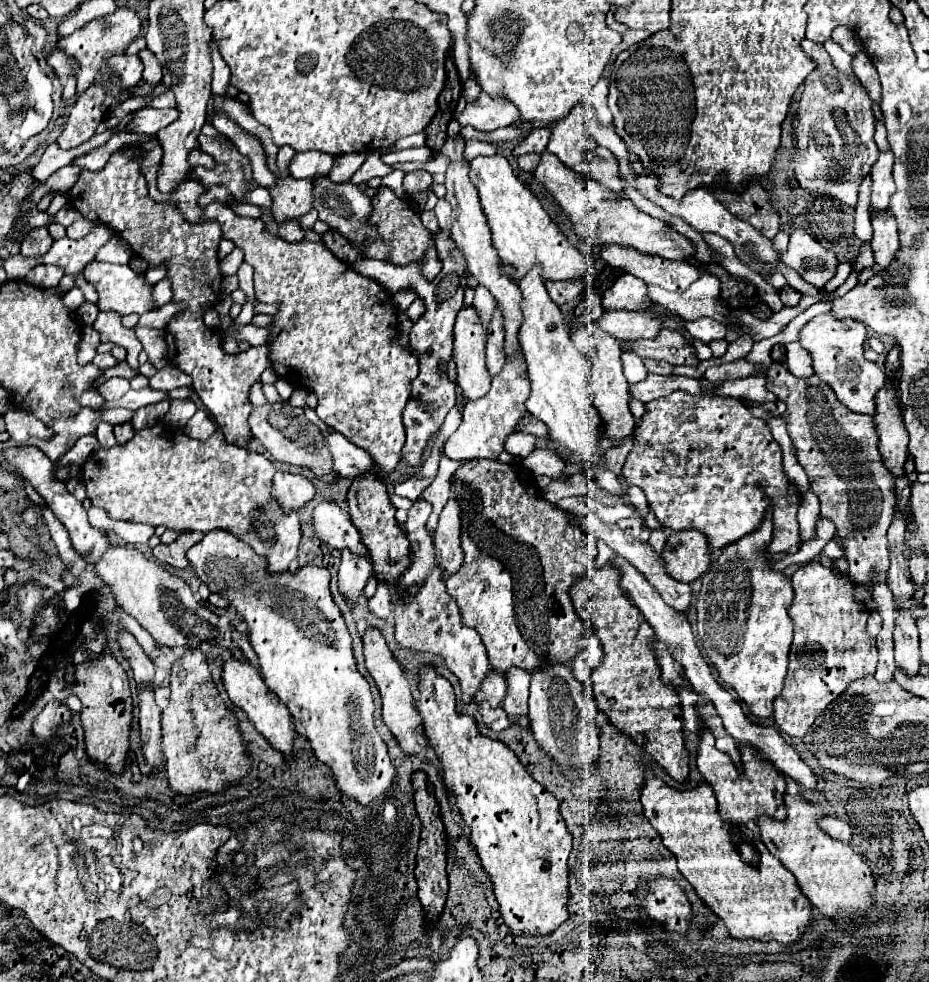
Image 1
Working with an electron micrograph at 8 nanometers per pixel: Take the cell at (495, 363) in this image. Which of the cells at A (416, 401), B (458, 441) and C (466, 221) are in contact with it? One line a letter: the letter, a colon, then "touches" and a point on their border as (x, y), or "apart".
A: apart
B: touches (502, 366)
C: touches (503, 326)

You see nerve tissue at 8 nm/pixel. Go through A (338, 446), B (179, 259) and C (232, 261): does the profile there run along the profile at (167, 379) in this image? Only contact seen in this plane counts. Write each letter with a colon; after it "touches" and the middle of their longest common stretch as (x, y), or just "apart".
A: apart
B: touches (183, 371)
C: apart

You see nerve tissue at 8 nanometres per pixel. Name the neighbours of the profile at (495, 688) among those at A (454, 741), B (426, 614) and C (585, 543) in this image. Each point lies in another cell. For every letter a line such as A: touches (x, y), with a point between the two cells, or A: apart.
A: apart
B: touches (483, 680)
C: touches (497, 670)

